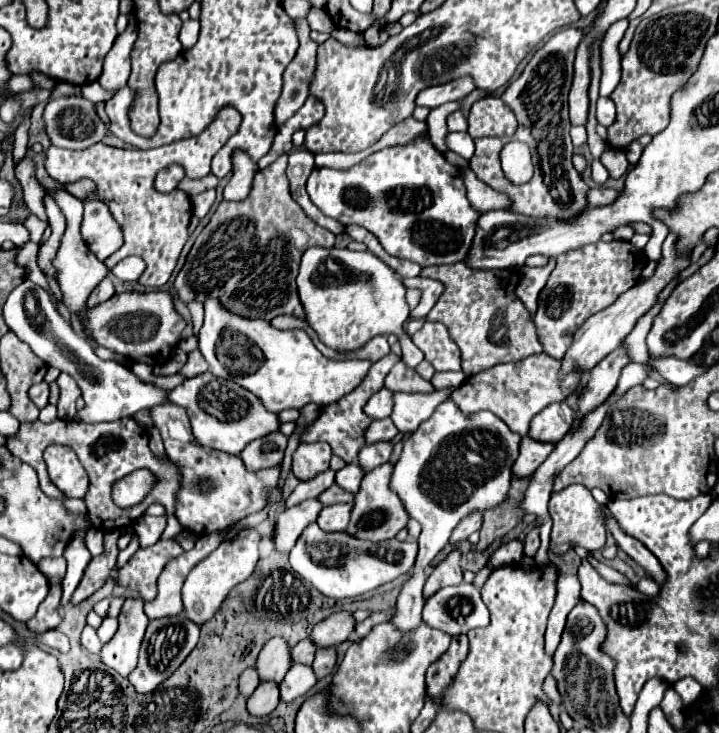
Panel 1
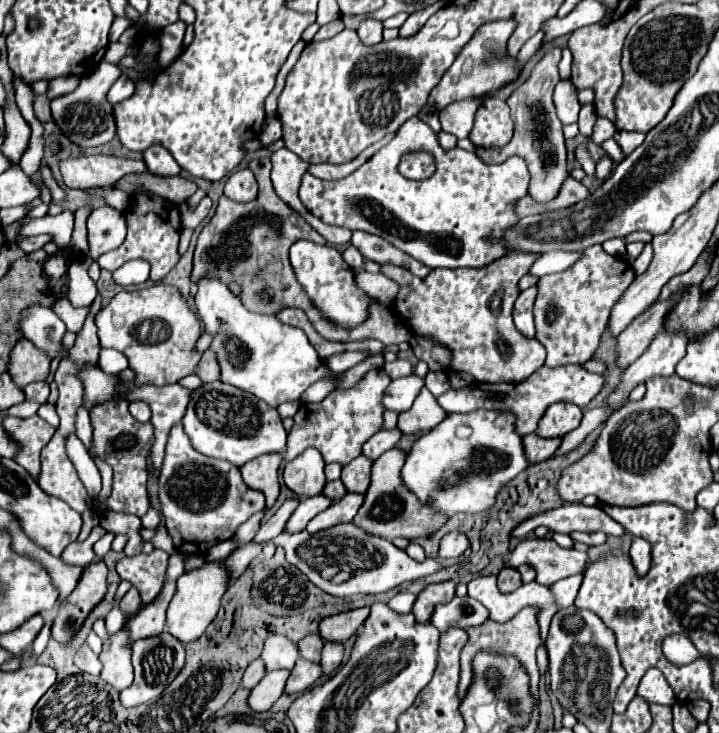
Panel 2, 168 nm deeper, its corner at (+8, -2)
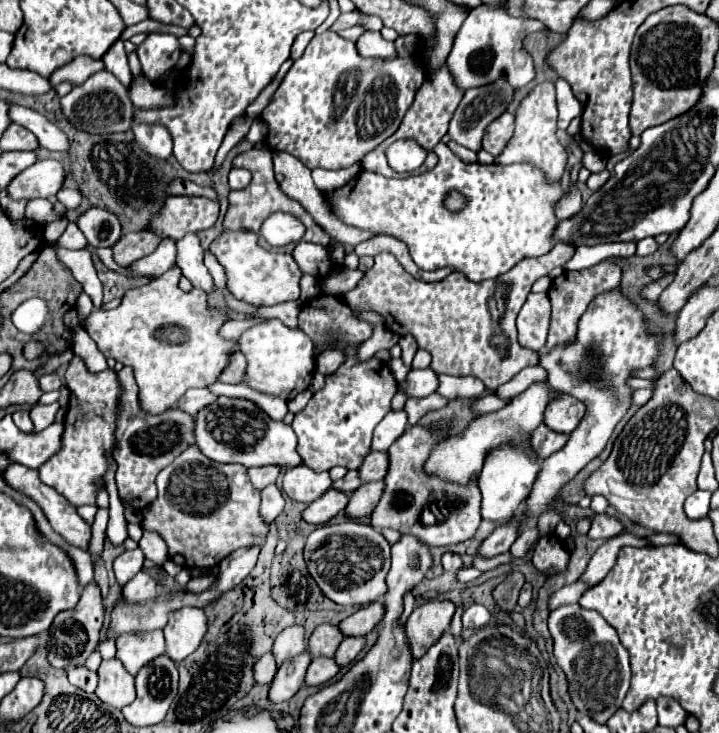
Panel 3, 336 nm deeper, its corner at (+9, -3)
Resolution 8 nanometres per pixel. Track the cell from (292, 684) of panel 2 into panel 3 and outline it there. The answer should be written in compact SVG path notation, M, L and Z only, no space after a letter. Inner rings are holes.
M325 656L313 658L313 662L311 662L309 670L307 670L307 676L305 676L305 684L307 686L321 686L321 684L329 682L331 678L335 678L335 674L339 670L341 668L333 658L325 658Z

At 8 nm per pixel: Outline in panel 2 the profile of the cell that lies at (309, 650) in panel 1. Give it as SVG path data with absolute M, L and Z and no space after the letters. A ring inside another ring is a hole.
M310 633L306 635L300 643L298 643L298 651L306 661L318 663L320 661L320 647L324 645L324 639L318 633Z

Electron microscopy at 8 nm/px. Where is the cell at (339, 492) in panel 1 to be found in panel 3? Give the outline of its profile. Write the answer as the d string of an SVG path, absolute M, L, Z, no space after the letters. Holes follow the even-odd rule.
M349 470L341 480L333 482L333 488L339 488L341 492L353 494L361 484L363 484L363 482L361 482L361 478L359 478L359 472L357 472L357 470Z

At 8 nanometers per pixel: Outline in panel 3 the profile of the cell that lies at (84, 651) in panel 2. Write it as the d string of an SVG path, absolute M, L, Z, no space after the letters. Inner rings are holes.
M71 668L71 672L67 672L67 678L75 688L79 688L87 694L95 692L95 684L97 684L95 672L89 672L87 668Z

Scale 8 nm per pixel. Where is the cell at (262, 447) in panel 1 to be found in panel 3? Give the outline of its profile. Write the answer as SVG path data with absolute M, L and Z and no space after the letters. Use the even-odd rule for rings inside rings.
M261 466L261 468L249 468L249 478L255 484L255 488L265 488L267 484L273 484L281 472L279 466Z

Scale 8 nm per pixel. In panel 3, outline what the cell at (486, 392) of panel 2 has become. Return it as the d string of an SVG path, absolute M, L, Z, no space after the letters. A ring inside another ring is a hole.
M433 392L431 396L425 396L425 398L409 398L405 404L405 412L409 414L409 424L411 426L417 424L427 412L443 408L445 404L447 404L447 398L443 398L437 392Z

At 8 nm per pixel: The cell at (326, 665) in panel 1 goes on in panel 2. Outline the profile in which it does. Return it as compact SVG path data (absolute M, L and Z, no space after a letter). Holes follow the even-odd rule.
M326 641L324 647L322 647L322 659L320 659L322 673L330 675L332 671L336 671L340 661L342 661L342 655L344 655L342 643L330 643L330 641Z

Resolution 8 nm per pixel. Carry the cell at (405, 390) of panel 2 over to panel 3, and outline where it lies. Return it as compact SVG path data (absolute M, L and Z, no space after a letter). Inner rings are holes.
M423 368L423 370L411 370L407 380L401 384L401 388L407 392L407 396L415 398L425 398L431 392L435 392L439 386L439 376L433 368Z

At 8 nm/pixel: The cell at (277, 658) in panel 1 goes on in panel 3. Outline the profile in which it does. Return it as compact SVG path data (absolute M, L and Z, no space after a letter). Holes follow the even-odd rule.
M303 626L285 628L273 644L273 654L277 658L277 664L283 664L285 660L299 656L303 650L307 650L307 638Z

